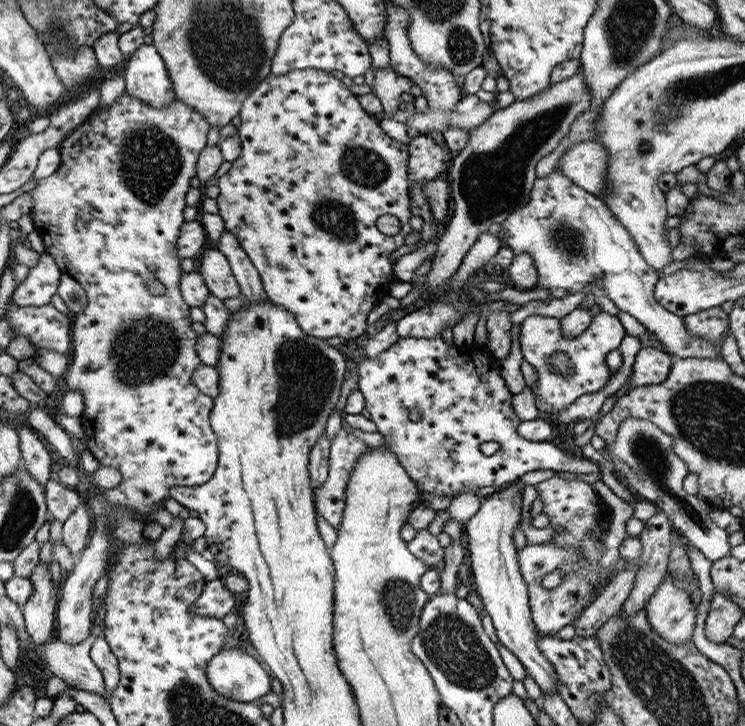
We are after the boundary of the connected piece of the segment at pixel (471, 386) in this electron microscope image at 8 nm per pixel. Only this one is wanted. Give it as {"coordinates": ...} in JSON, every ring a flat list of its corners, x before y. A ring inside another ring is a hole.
{"coordinates":[[434,336,433,338,398,338,387,350,377,353,377,356,371,358,365,357,365,360,358,362,356,366,357,390,363,395,364,408,369,412,367,417,374,422,375,430,379,434,382,434,383,440,390,446,400,465,405,469,407,476,415,483,420,497,423,492,448,498,463,493,474,493,475,490,483,488,483,486,499,486,503,488,510,483,516,482,525,472,533,472,533,470,560,470,575,472,575,474,600,474,597,463,579,454,564,453,561,449,550,443,549,440,542,441,541,443,531,442,530,440,521,438,516,433,516,426,521,421,513,413,513,409,511,408,512,395,509,394,509,390,505,387,504,380,498,373,498,367,499,361,494,360,493,357,489,357,489,353,485,353,485,345,476,345,473,343,471,345,455,346,452,343,452,345,448,346,440,336],[411,408,419,411,420,418,417,422,409,421,407,417,407,413],[487,441,499,443,499,449,490,456,485,456,479,451,479,444]]}

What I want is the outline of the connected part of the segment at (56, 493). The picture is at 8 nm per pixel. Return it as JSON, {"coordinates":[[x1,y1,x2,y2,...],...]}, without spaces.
{"coordinates":[[51,477,43,488,47,514,51,515,56,521,65,522,81,502,77,492,72,488,61,485]]}

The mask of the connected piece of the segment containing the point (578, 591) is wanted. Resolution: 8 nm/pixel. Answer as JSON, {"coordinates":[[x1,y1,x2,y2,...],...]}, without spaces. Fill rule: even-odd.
{"coordinates":[[545,541,544,543,527,545,525,544,521,549,516,550,517,560,519,563,519,570,521,576,524,578,525,586,527,586,527,596,528,596,528,606,530,607,530,614,533,625,538,632,543,633,543,635,555,635,563,626,573,625,575,620,580,615,583,608,586,605,591,604,592,596,597,592,596,589,605,588,607,583,601,586,597,584,598,581,598,563,588,564,582,554,580,553,580,548,578,546,556,546,550,541],[559,569,564,576,564,579,559,583,557,589,543,588,541,586,543,577,549,574,552,570]]}

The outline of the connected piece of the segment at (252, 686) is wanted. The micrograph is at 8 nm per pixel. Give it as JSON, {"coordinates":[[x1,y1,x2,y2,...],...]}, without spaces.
{"coordinates":[[235,648,215,654,207,662,205,678,219,696,247,703,267,694,272,679,256,660]]}

